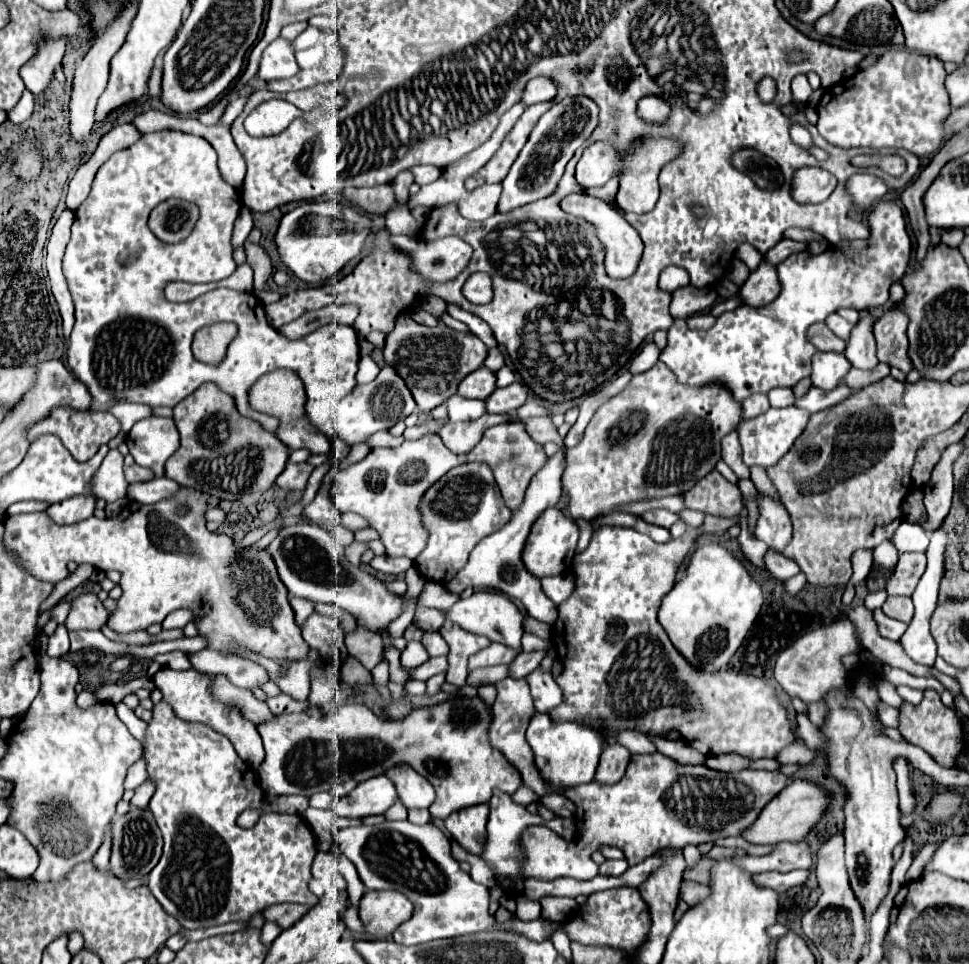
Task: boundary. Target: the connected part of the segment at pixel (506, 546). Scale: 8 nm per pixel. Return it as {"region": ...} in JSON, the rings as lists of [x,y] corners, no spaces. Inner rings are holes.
{"region":[[[545,464],[533,478],[531,478],[531,484],[525,492],[525,498],[521,502],[519,508],[513,510],[511,514],[511,520],[497,532],[493,532],[491,536],[483,538],[475,550],[471,552],[469,556],[469,562],[467,562],[467,568],[463,568],[451,582],[445,584],[445,588],[449,592],[463,592],[467,586],[479,586],[479,588],[495,588],[503,594],[507,594],[509,598],[513,600],[519,600],[527,614],[539,622],[545,622],[549,626],[555,624],[557,620],[557,606],[543,594],[543,588],[541,588],[541,578],[533,576],[531,572],[527,572],[523,560],[521,560],[521,554],[523,554],[523,548],[525,548],[525,542],[527,542],[527,536],[529,536],[529,530],[533,526],[533,522],[539,518],[539,514],[549,508],[549,506],[555,506],[561,498],[561,474],[563,470],[553,470],[551,464]]]}

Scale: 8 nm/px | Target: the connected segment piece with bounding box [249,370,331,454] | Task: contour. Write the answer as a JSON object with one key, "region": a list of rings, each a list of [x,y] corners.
{"region":[[[275,370],[267,376],[263,376],[257,384],[253,384],[253,388],[249,390],[249,402],[255,410],[261,410],[265,414],[273,414],[277,416],[281,422],[279,426],[279,432],[277,438],[281,442],[285,442],[291,450],[297,450],[297,448],[307,448],[311,450],[313,454],[329,453],[331,451],[331,441],[317,432],[311,424],[307,424],[305,416],[303,416],[303,404],[305,404],[305,390],[303,390],[303,384],[301,380],[291,372],[291,370]]]}

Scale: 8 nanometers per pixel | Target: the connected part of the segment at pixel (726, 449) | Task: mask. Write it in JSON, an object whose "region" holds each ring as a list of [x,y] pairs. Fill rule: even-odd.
{"region":[[[733,430],[729,436],[723,438],[723,462],[739,476],[739,478],[749,478],[749,468],[741,460],[741,444],[739,444],[739,434]]]}

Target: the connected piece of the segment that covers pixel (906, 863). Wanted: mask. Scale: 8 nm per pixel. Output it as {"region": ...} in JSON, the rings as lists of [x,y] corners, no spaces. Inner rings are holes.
{"region":[[[905,838],[905,850],[903,850],[903,856],[901,856],[901,860],[893,866],[893,872],[891,872],[891,886],[889,886],[889,898],[895,898],[895,894],[899,892],[899,888],[905,884],[905,872],[907,872],[907,868],[911,866],[911,862],[913,862],[913,850],[915,850],[915,846],[913,846],[913,842],[909,840],[909,838]]]}

